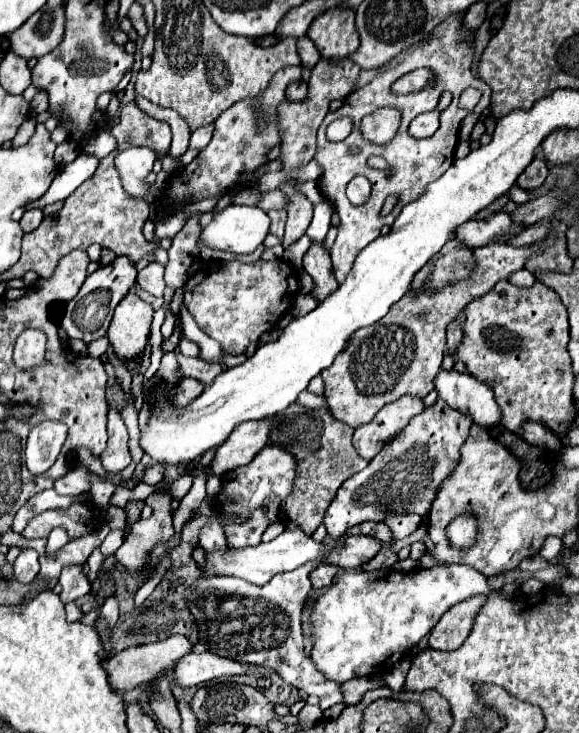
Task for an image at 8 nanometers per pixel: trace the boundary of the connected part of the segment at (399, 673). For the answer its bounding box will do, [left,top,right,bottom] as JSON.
[385,656,411,690]

